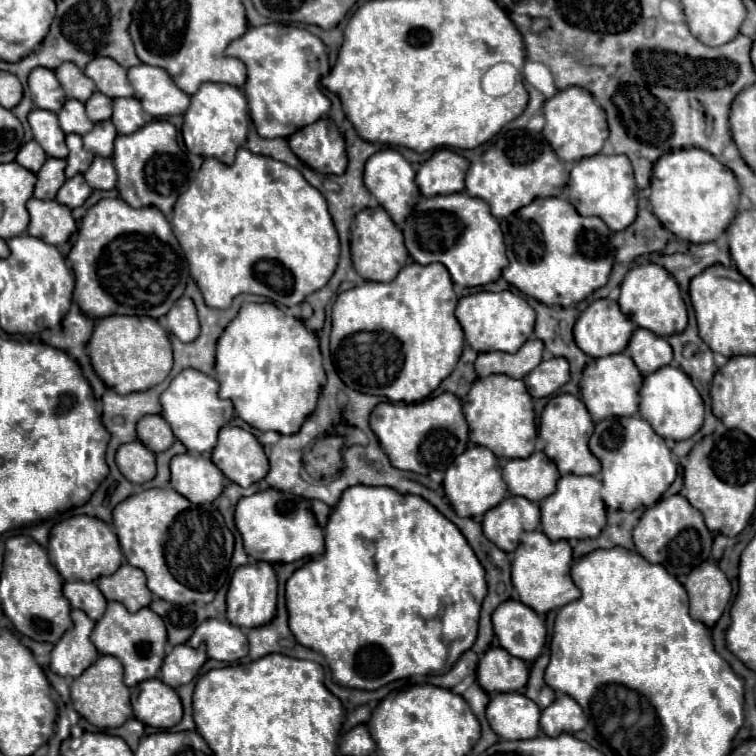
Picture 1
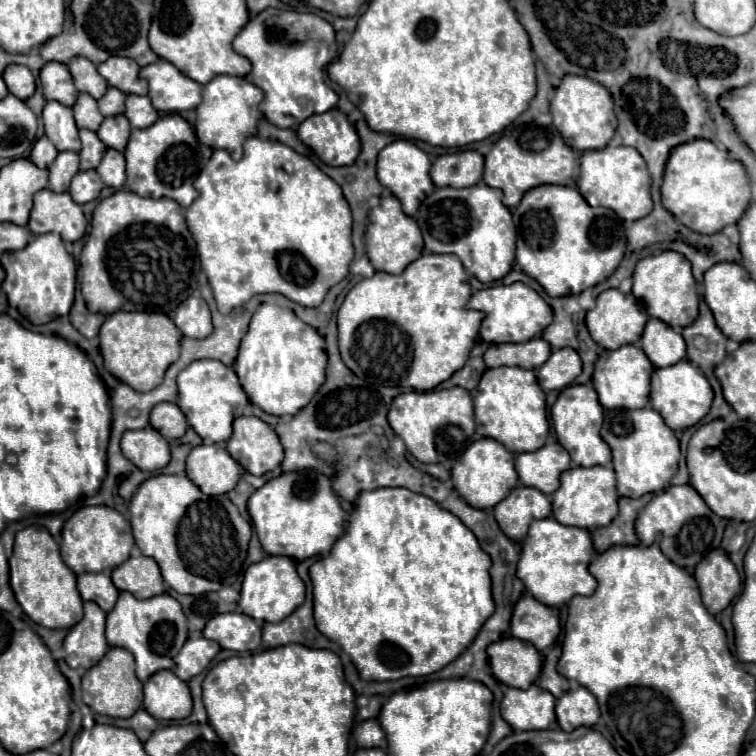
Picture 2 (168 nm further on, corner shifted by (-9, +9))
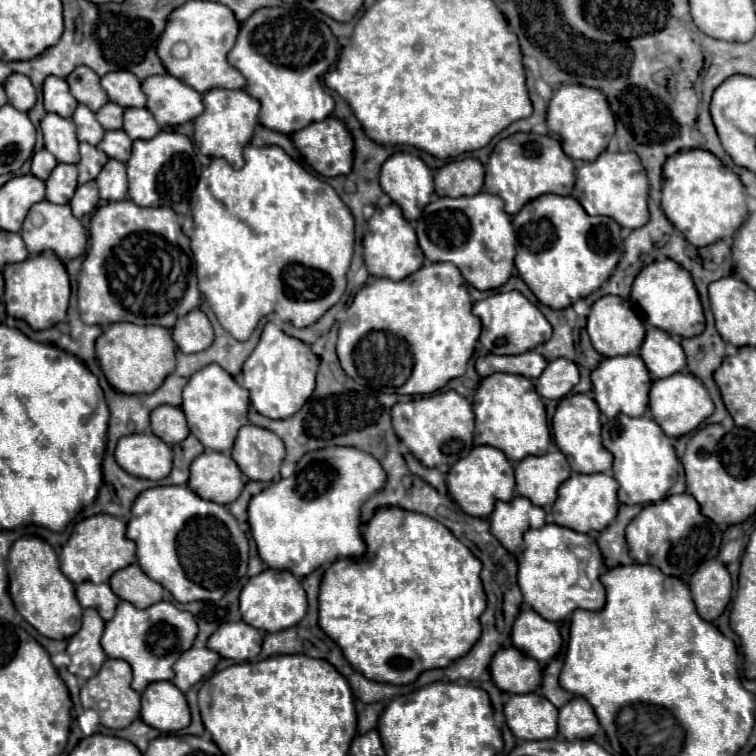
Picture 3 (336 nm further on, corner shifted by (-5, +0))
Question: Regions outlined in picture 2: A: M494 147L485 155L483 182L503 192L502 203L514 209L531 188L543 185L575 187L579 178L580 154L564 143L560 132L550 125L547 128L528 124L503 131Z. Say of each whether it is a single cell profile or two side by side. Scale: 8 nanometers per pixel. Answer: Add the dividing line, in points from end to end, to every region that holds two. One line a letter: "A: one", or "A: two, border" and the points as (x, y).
A: one

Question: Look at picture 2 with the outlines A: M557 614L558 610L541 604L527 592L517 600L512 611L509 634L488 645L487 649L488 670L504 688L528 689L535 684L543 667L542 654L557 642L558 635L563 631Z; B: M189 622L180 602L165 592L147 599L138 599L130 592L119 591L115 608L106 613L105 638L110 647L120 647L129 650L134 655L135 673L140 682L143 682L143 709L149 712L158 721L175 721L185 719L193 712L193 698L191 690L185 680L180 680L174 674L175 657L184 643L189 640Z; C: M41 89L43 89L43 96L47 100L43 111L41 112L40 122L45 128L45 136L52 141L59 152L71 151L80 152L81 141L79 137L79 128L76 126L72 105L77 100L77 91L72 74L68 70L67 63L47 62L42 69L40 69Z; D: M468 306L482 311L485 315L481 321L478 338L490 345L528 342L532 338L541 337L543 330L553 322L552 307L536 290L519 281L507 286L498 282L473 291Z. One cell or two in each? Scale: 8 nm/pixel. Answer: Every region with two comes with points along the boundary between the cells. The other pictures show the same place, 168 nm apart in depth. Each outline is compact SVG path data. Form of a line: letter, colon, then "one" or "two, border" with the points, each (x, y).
A: two, border (509, 634), (531, 643), (543, 652)
B: two, border (172, 671), (170, 669), (157, 671), (143, 682)
C: two, border (47, 101), (59, 101), (70, 107)
D: one

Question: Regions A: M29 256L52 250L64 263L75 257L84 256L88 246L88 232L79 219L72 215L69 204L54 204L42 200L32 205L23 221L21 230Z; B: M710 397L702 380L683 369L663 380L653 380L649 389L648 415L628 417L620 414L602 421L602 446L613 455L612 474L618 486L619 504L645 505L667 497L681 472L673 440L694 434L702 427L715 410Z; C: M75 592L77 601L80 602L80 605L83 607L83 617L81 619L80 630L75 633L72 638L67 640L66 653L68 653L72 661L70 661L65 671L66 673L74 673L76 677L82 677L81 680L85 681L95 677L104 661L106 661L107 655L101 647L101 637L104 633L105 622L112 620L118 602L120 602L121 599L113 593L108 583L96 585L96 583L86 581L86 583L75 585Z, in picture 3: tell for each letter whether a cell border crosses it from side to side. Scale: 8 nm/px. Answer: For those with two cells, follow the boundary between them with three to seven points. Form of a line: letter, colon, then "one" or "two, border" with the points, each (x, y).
A: one
B: two, border (648, 415), (653, 418), (672, 440)
C: two, border (83, 610), (87, 607), (93, 608), (105, 621)

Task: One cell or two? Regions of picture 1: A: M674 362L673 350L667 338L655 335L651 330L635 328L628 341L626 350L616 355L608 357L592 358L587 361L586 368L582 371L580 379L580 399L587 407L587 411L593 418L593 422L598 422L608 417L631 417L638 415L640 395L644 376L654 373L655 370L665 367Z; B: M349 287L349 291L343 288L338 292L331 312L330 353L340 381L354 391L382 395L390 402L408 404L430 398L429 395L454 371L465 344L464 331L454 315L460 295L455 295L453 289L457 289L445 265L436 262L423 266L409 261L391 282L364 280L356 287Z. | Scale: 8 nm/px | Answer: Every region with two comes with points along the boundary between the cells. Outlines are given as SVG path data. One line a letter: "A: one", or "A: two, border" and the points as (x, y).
A: two, border (625, 351), (634, 364), (643, 376)
B: one

